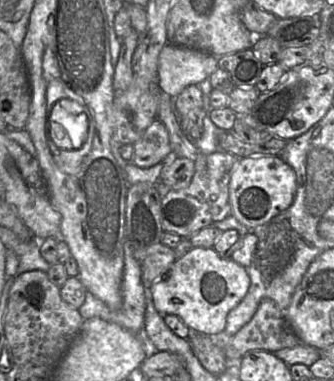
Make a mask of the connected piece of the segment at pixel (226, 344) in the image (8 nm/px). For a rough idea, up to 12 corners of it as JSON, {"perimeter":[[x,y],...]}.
{"perimeter":[[268,298],[234,335],[210,335],[228,360],[301,343]]}

